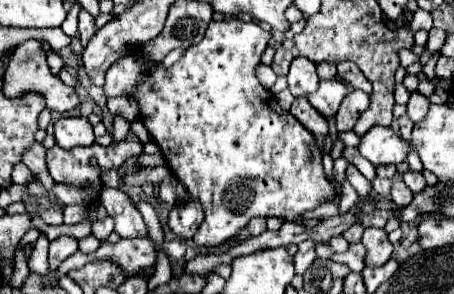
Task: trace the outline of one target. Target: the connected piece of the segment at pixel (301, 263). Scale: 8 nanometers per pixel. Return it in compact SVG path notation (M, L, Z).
M305 240L299 244L299 252L295 254L295 272L297 274L303 274L315 260L315 244L317 242L313 242L313 240Z

